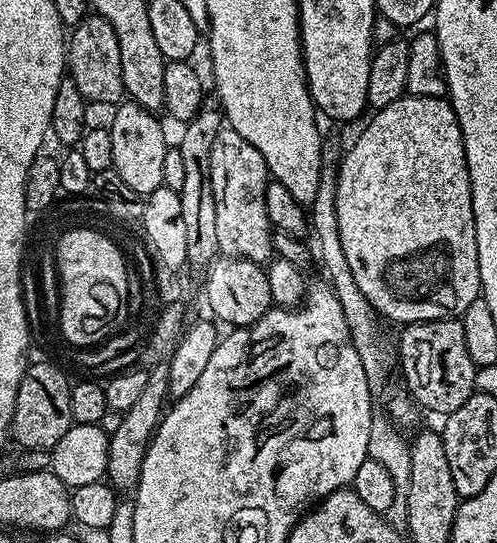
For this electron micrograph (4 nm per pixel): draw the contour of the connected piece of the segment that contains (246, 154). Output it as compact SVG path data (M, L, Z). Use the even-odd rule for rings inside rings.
M222 127L211 155L211 187L215 195L215 223L218 225L219 249L226 257L243 257L265 263L273 253L274 230L269 224L265 206L267 170L265 157L242 141L234 129Z

